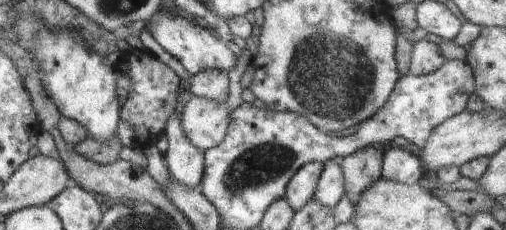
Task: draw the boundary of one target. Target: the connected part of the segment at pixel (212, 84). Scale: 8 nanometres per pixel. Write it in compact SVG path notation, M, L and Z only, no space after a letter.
M218 69L203 70L202 73L192 76L190 90L200 99L208 99L214 103L226 103L229 97L229 78L224 71Z

